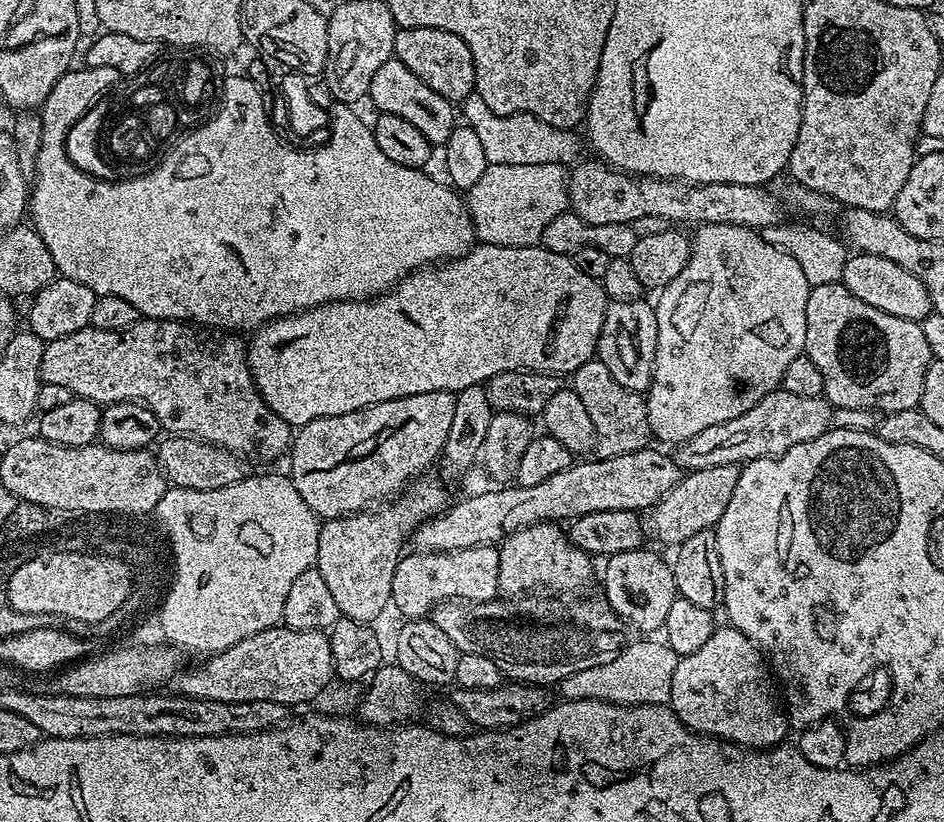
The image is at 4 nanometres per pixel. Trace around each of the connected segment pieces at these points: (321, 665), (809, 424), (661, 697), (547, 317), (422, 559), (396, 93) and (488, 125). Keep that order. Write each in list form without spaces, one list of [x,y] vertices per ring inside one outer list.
[[[277,626],[267,628],[250,638],[242,638],[225,652],[207,657],[205,664],[181,671],[179,695],[210,702],[282,702],[289,706],[306,705],[334,679],[335,664],[331,642],[324,632],[294,630]]]
[[[783,386],[766,394],[758,406],[750,406],[746,414],[730,418],[718,426],[709,426],[702,434],[684,441],[675,449],[674,459],[681,469],[695,470],[710,466],[746,465],[752,460],[761,460],[767,456],[780,456],[790,446],[798,442],[810,442],[823,432],[832,428],[833,407],[823,396],[802,398],[800,394],[790,394]]]
[[[636,638],[633,644],[625,643],[602,666],[590,666],[590,670],[578,670],[561,680],[558,691],[564,700],[605,700],[611,704],[635,706],[638,704],[662,704],[670,701],[670,682],[674,682],[674,666],[680,657],[670,650],[660,638]]]
[[[477,243],[464,255],[457,256],[454,260],[412,272],[391,291],[384,292],[381,296],[366,300],[335,300],[330,304],[319,304],[316,308],[309,308],[307,312],[297,312],[295,316],[279,316],[276,320],[271,320],[270,323],[262,325],[251,333],[252,341],[249,339],[246,344],[248,365],[252,370],[256,388],[262,394],[266,406],[270,406],[274,414],[278,414],[278,418],[282,418],[286,423],[299,426],[314,422],[318,418],[360,412],[363,408],[369,408],[378,402],[403,396],[431,392],[458,393],[466,390],[466,386],[484,384],[490,378],[494,378],[494,374],[503,372],[527,370],[571,374],[578,370],[578,366],[582,366],[587,360],[596,356],[598,338],[602,334],[602,318],[606,318],[609,303],[609,296],[604,292],[601,281],[590,278],[590,274],[582,274],[582,270],[578,270],[576,261],[571,255],[552,253],[541,246],[515,248]]]
[[[482,544],[453,552],[410,552],[397,560],[394,582],[390,582],[391,607],[396,607],[404,618],[418,620],[427,617],[436,605],[445,600],[475,602],[497,599],[499,547]]]
[[[391,59],[379,67],[367,95],[369,101],[376,107],[377,113],[398,114],[398,118],[406,118],[406,122],[414,122],[418,131],[426,134],[433,146],[442,146],[450,138],[450,134],[458,127],[458,112],[454,109],[453,101],[442,98],[442,94],[434,94],[422,78],[418,78],[411,70],[406,70],[402,62]]]
[[[478,95],[467,96],[462,101],[462,120],[478,134],[482,150],[489,164],[506,166],[538,166],[539,164],[563,164],[572,166],[581,159],[580,140],[575,131],[555,128],[533,116],[503,116],[494,114]]]

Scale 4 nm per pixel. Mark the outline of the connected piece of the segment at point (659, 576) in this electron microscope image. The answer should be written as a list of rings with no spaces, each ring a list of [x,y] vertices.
[[[647,547],[626,550],[622,554],[614,554],[603,561],[604,564],[604,589],[602,595],[607,600],[608,605],[614,609],[617,617],[624,620],[632,628],[637,628],[640,634],[656,634],[661,631],[666,622],[666,613],[670,611],[670,606],[678,598],[672,565],[667,559],[663,560],[656,552],[648,552]]]

